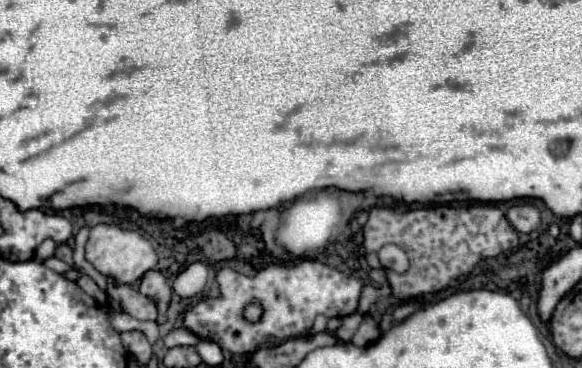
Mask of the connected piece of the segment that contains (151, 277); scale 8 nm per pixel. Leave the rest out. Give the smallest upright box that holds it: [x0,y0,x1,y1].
[139,271,171,313]

